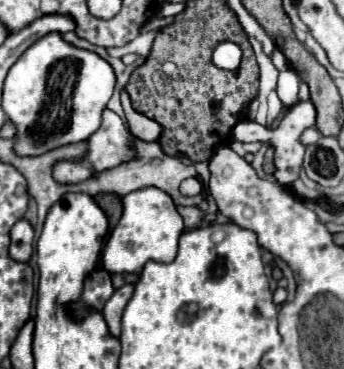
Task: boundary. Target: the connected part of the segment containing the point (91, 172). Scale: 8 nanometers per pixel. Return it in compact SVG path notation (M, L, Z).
M105 109L103 111L103 123L97 129L97 133L93 133L87 139L87 149L85 149L83 157L79 161L57 161L53 165L53 177L55 177L57 183L73 185L73 183L81 183L81 181L87 181L91 177L97 177L101 171L115 169L115 167L119 167L123 163L129 163L133 159L137 159L137 149L135 149L133 133L125 127L123 119L115 111Z

